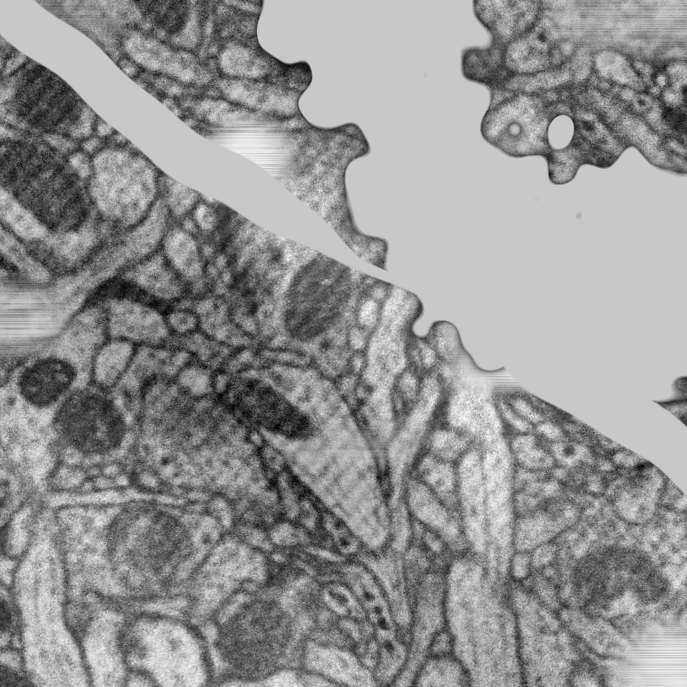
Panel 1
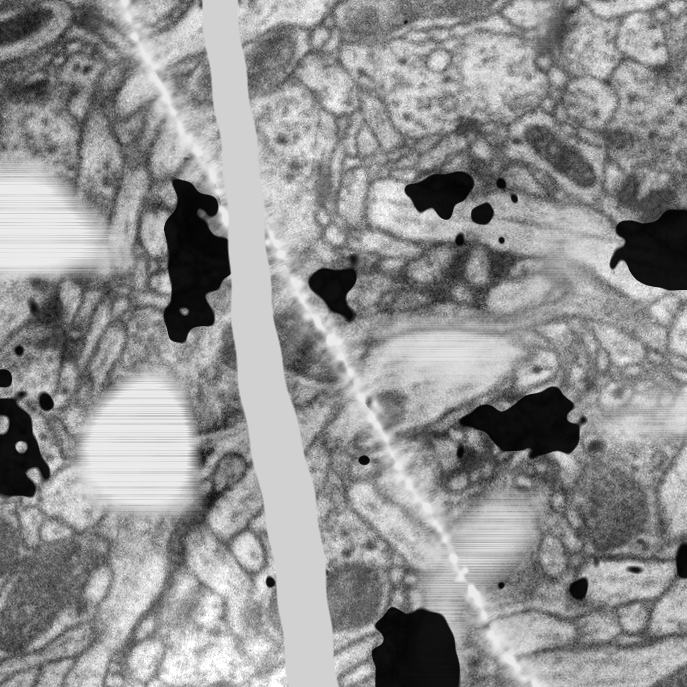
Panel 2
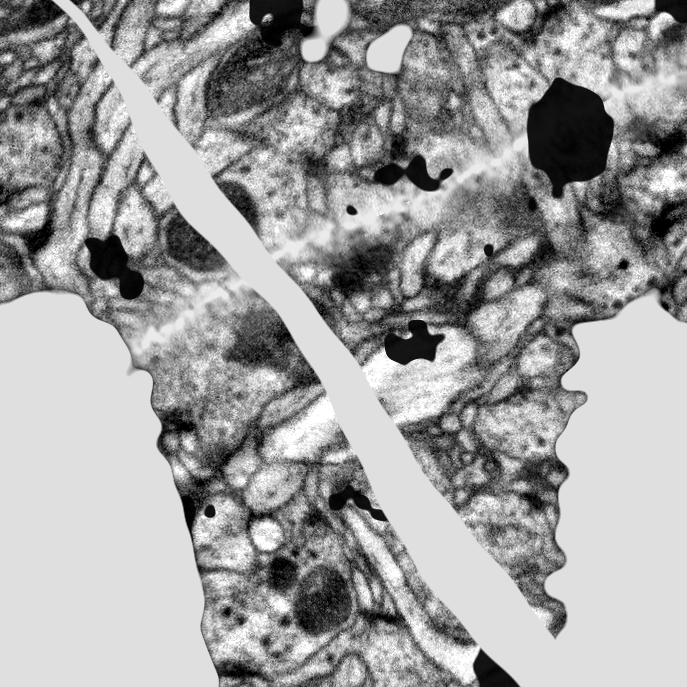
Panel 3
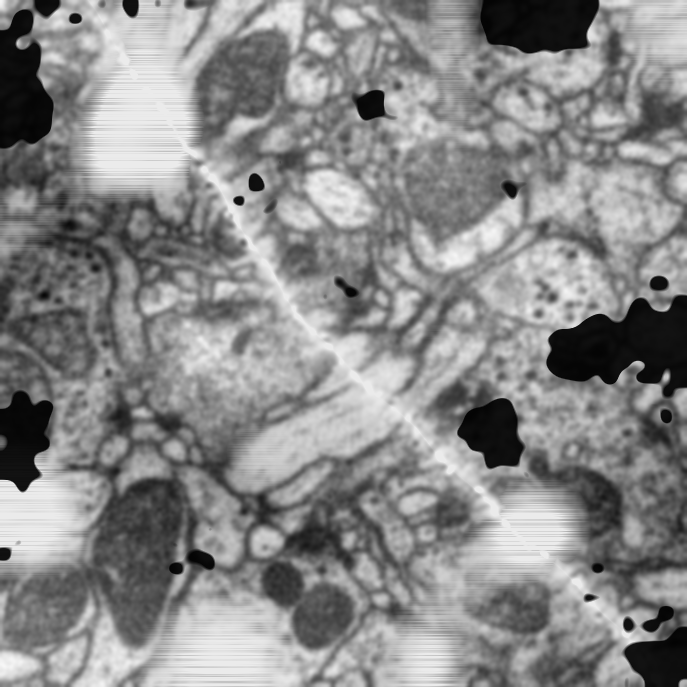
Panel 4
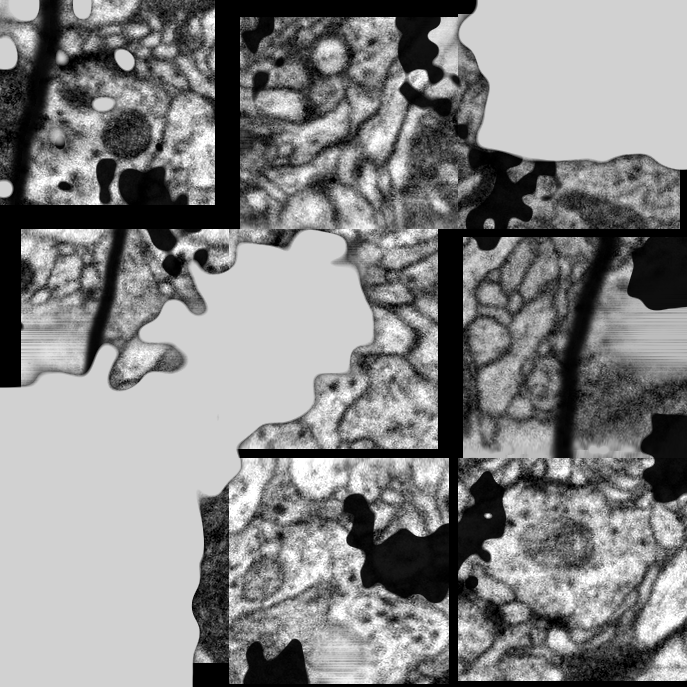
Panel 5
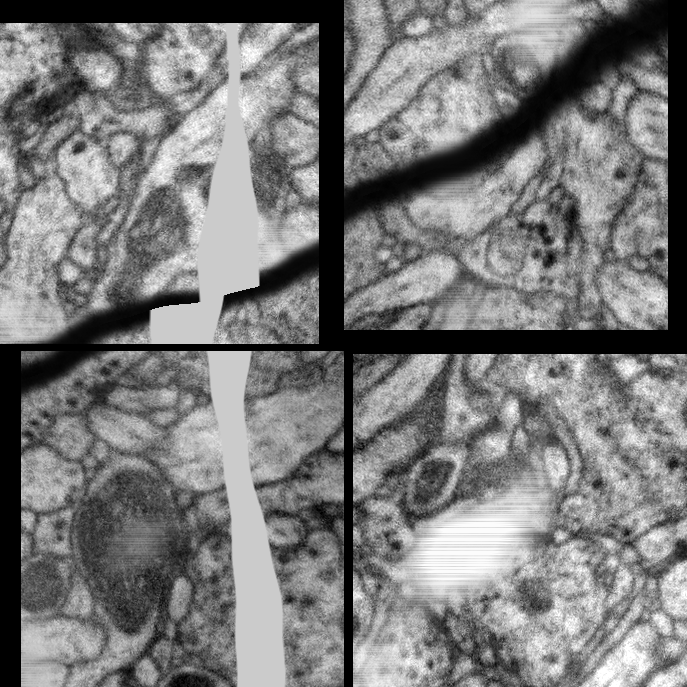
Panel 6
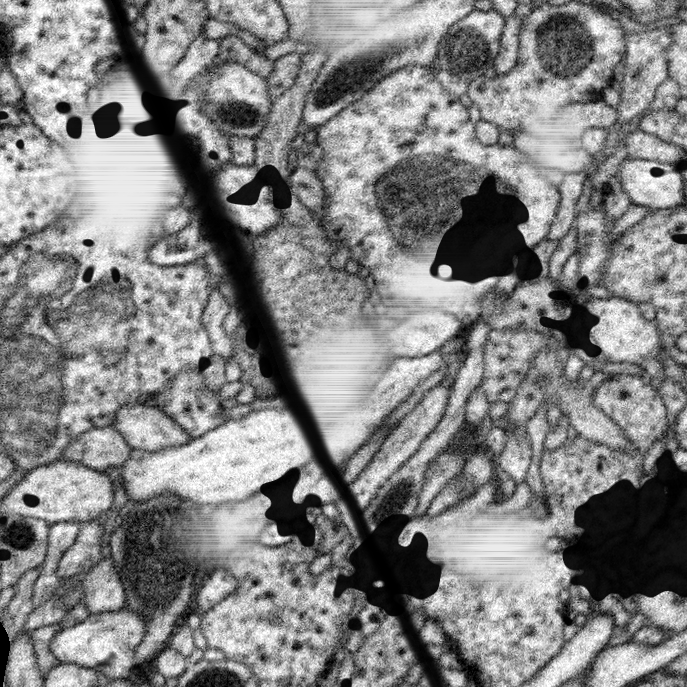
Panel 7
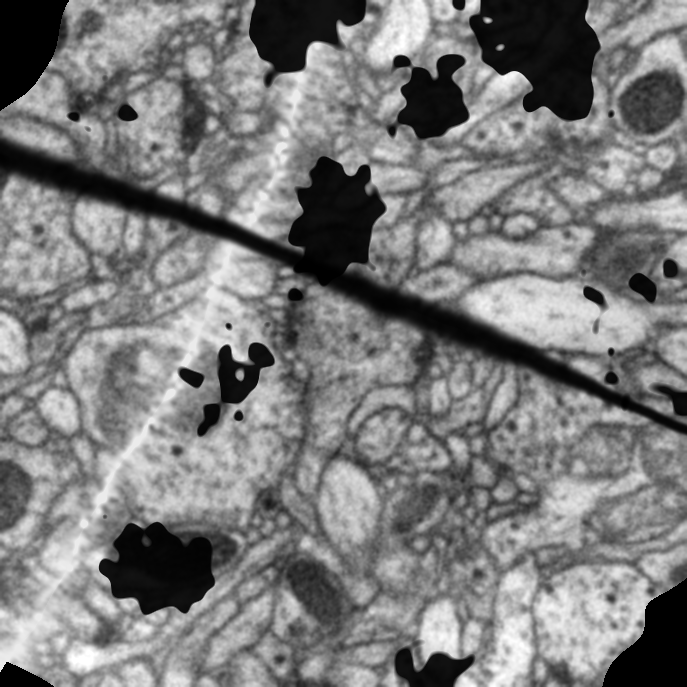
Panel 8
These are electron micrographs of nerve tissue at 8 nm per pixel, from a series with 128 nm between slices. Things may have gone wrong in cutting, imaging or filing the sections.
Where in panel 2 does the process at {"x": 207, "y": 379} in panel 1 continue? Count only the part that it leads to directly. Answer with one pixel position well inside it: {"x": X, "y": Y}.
{"x": 405, "y": 540}

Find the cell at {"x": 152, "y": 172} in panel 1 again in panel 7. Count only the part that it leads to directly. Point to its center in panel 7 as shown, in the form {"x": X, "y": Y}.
{"x": 60, "y": 492}

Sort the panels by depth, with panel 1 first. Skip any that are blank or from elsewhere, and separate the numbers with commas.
1, 2, 3, 4, 5, 6, 7, 8

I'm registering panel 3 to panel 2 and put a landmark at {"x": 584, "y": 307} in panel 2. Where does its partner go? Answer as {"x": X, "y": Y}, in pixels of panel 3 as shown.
{"x": 597, "y": 297}

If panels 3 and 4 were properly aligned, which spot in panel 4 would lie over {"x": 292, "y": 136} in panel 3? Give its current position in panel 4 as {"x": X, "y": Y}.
{"x": 279, "y": 138}

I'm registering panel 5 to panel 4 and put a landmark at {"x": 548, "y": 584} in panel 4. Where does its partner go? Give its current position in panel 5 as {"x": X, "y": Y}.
{"x": 588, "y": 522}

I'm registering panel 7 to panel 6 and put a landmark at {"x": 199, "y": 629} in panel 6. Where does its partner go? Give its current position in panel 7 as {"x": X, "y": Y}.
{"x": 227, "y": 626}

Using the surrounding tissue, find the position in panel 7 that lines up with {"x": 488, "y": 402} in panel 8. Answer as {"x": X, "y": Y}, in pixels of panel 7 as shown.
{"x": 220, "y": 299}

